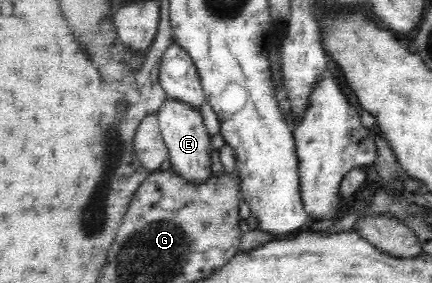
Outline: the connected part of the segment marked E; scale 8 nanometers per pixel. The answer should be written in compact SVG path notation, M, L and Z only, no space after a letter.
M166 100L155 113L160 133L168 150L173 171L188 181L205 181L211 172L211 136L207 133L200 111L183 101Z

